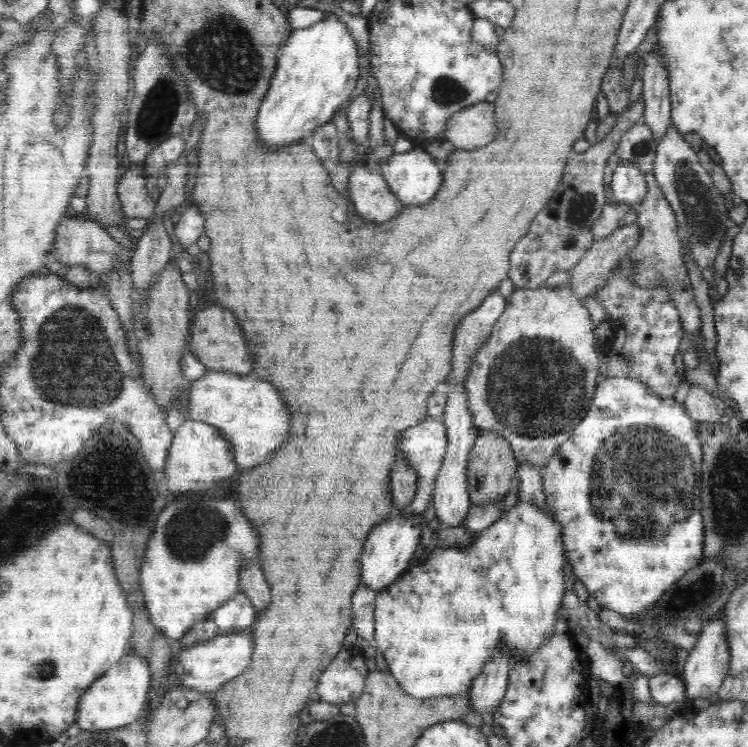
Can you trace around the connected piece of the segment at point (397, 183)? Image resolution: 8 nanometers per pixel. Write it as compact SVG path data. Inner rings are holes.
M419 145L405 153L393 153L384 164L381 161L374 164L404 206L428 202L442 182L436 159Z

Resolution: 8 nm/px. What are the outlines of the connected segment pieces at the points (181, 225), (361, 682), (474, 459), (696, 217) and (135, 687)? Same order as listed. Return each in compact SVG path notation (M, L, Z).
M188 203L180 209L181 217L179 221L170 226L172 234L176 235L178 244L186 251L190 246L198 242L198 238L204 232L204 220L200 216L200 211L196 204Z
M353 647L339 650L322 672L315 693L320 700L340 707L360 698L370 671L362 654L350 652Z
M478 430L467 468L467 489L471 504L492 504L505 499L512 488L518 465L511 444L503 436L490 430Z
M673 124L657 144L652 171L669 207L675 212L677 225L684 232L684 240L694 264L700 271L712 267L720 252L720 240L724 240L724 232L732 224L728 217L729 206L720 202L722 196L716 192L711 173L701 165L697 153L684 141Z
M128 651L117 664L92 682L76 706L76 723L84 731L107 731L132 724L143 711L151 684L151 668L146 659Z

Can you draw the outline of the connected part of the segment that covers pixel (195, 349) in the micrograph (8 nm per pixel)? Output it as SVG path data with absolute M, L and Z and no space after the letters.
M214 305L198 310L192 319L189 335L188 347L190 351L204 363L208 371L227 372L236 375L252 372L254 362L248 356L244 332L238 326L238 322L230 310Z

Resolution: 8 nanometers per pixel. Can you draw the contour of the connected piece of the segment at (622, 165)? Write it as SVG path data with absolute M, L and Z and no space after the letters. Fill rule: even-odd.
M618 160L611 181L611 191L615 200L636 207L646 196L647 190L645 172L631 162Z

